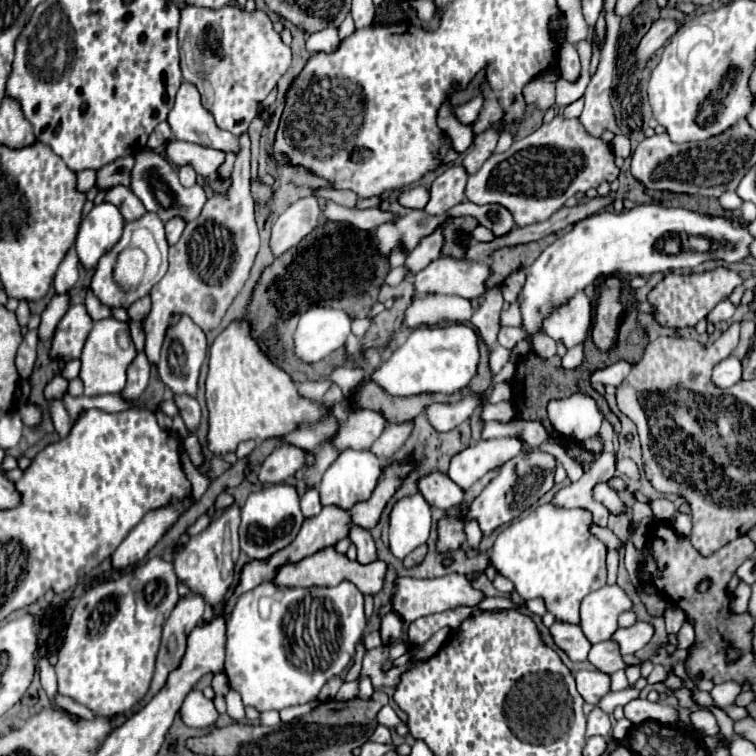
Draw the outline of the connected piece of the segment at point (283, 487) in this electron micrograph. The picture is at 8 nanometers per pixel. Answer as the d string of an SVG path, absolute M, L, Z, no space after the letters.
M276 483L252 493L242 507L242 523L240 523L240 547L250 559L270 557L274 551L284 549L294 541L296 533L302 527L304 515L300 511L300 497L296 489L288 483Z

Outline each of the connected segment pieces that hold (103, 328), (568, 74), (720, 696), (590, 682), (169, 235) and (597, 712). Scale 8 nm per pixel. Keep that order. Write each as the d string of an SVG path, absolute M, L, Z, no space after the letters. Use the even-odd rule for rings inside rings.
M114 317L110 319L100 319L94 323L94 329L90 331L84 351L82 351L82 369L80 369L80 379L84 383L84 395L94 397L94 395L106 395L106 393L122 393L126 387L126 369L128 365L136 359L136 347L132 339L128 337L128 323L118 321ZM120 335L126 335L128 345L124 347L120 341Z
M566 43L564 47L560 47L558 65L560 65L562 77L566 81L576 81L578 79L578 75L580 75L580 59L578 59L578 53L576 53L574 45Z
M728 681L728 683L716 685L716 687L710 691L710 695L712 695L716 707L726 709L726 707L736 705L736 697L740 695L740 691L742 691L742 685L740 685L740 683L736 683L736 681Z
M578 671L576 685L584 701L596 705L604 695L610 693L610 675L602 671Z
M174 217L174 219L170 219L170 221L166 223L166 239L168 239L170 245L174 245L174 243L180 239L184 227L186 227L186 221L180 219L180 217Z
M594 707L592 713L588 715L586 737L594 737L594 735L610 737L610 731L612 731L612 721L610 721L610 717L608 717L600 707Z

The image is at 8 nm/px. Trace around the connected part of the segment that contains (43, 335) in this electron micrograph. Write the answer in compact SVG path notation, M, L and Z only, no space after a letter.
M70 291L60 293L60 295L56 293L50 299L50 303L46 305L46 309L40 315L40 327L38 327L38 339L40 341L46 341L46 339L50 339L54 335L56 325L60 323L60 319L68 311L68 307L70 307Z

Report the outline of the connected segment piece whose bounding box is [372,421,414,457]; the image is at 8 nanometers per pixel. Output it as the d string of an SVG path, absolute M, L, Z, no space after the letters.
M414 421L408 423L392 423L384 429L384 433L378 437L378 441L372 445L372 453L378 457L390 457L396 449L404 445L404 441L410 437L414 429Z

